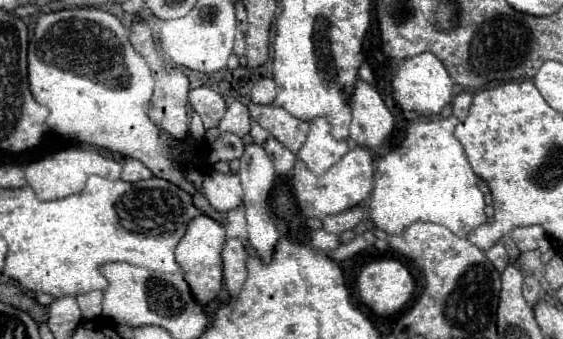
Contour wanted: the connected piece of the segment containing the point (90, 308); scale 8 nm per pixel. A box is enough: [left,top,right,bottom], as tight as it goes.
[76,290,102,320]

